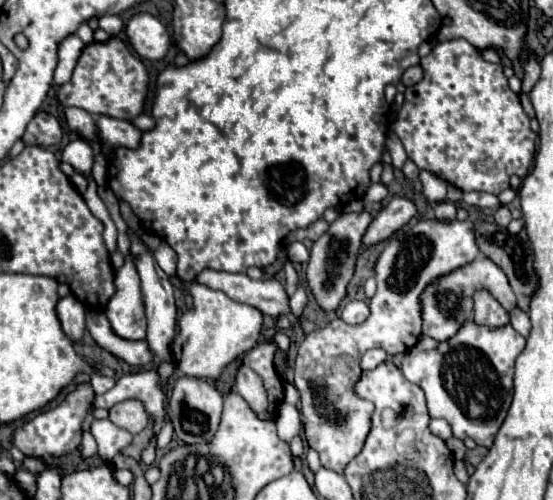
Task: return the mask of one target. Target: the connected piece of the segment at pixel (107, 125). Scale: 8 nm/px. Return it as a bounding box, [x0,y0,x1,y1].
[96,116,140,148]

